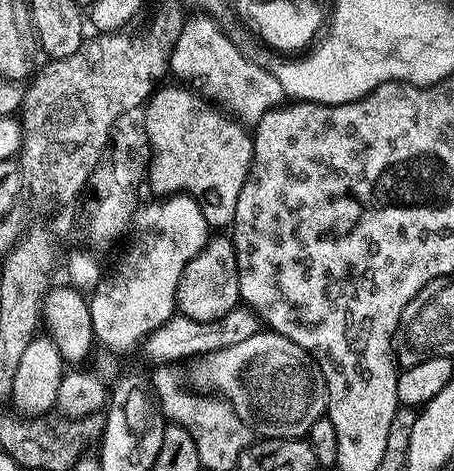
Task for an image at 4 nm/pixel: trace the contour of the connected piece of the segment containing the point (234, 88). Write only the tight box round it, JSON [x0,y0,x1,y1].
[173,17,286,124]

